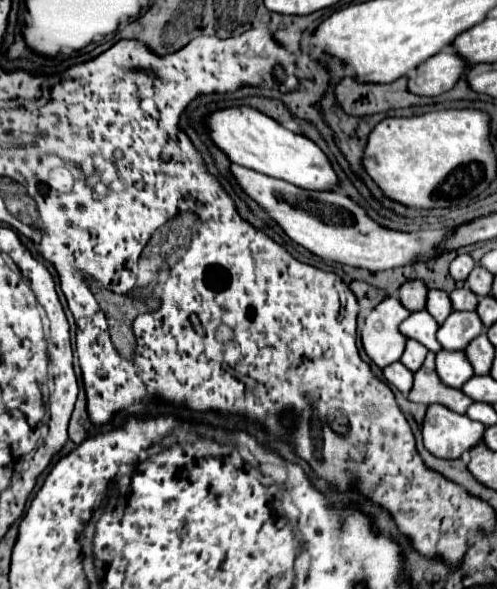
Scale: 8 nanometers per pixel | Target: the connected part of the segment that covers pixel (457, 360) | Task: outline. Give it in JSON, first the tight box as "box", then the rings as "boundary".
{"box":[437,349,473,389],"boundary":[[[443,349],[437,353],[437,373],[445,385],[461,389],[461,385],[469,377],[473,377],[473,365],[469,365],[465,351],[445,353],[445,349]]]}

